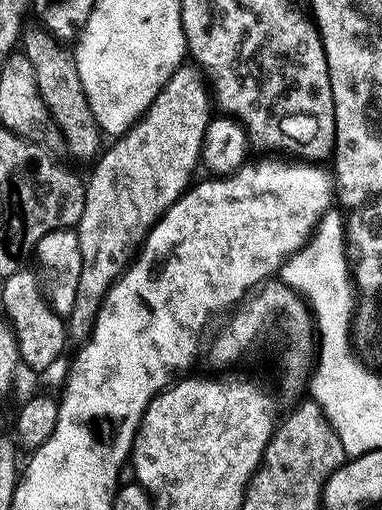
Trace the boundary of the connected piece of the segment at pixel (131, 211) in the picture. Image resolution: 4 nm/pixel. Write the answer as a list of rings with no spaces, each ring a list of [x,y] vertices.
[[[184,62],[171,75],[169,82],[165,82],[157,98],[153,98],[153,102],[143,111],[135,125],[124,136],[118,137],[108,152],[106,149],[94,161],[95,169],[92,170],[91,177],[88,175],[85,180],[85,210],[77,225],[83,265],[81,278],[77,281],[77,298],[69,317],[69,332],[72,337],[83,338],[90,333],[107,291],[131,263],[143,237],[187,191],[195,167],[198,169],[201,164],[201,146],[212,115],[213,96],[209,91],[207,76],[194,63]]]

